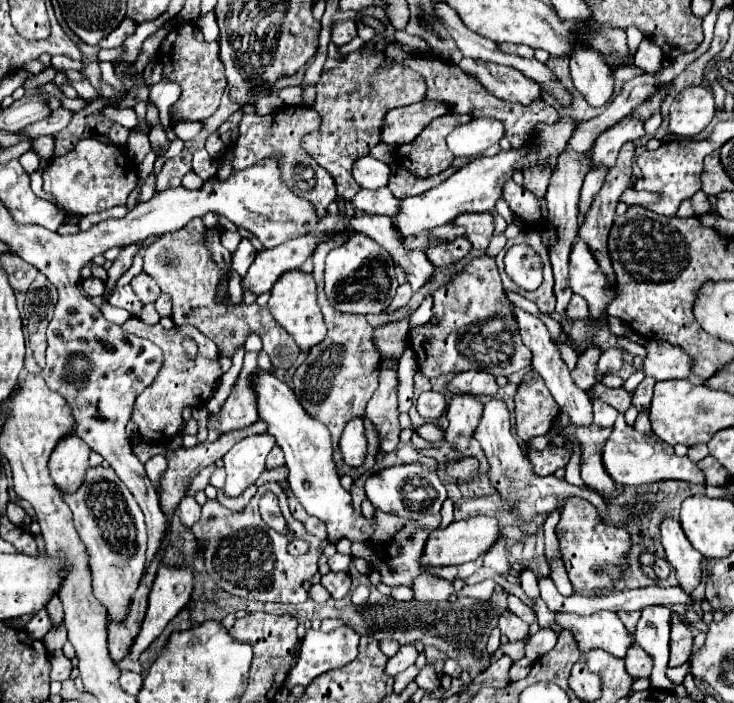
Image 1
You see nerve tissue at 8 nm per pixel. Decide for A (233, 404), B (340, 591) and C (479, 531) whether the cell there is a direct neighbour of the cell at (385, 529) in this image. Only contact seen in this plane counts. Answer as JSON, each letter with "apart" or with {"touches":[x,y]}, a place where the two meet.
{"A":{"touches":[256,393]},"B":"apart","C":{"touches":[423,554]}}

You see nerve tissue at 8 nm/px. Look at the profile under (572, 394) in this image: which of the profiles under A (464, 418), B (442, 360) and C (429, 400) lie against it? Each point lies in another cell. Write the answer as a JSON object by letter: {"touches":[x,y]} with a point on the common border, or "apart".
{"A":"apart","B":{"touches":[519,335]},"C":"apart"}

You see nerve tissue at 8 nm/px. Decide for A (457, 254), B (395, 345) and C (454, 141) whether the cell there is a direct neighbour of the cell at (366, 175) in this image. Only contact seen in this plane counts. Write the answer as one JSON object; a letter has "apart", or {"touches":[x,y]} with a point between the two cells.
{"A":"apart","B":"apart","C":"apart"}

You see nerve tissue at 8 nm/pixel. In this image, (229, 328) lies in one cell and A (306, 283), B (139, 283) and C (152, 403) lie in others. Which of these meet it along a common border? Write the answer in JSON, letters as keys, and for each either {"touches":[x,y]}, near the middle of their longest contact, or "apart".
{"A":{"touches":[283,327]},"B":{"touches":[153,279]},"C":{"touches":[201,333]}}

